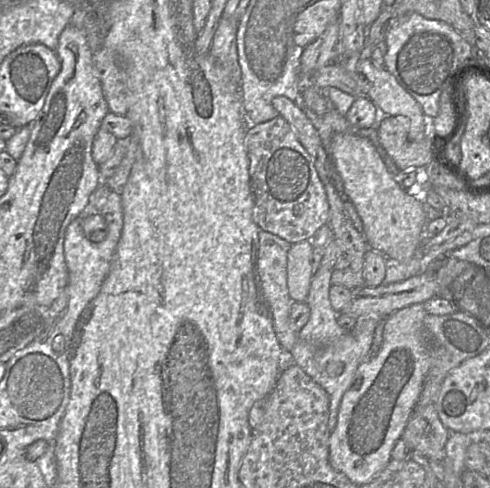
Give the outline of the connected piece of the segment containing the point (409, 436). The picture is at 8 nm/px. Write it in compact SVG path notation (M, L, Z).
M417 404L404 428L401 438L412 452L420 453L428 459L443 461L450 431L442 424L435 404L418 407Z

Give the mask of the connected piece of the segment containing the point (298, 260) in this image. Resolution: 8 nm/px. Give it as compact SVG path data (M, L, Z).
M310 240L291 244L287 257L288 292L295 302L305 302L313 278L311 257L313 244Z

